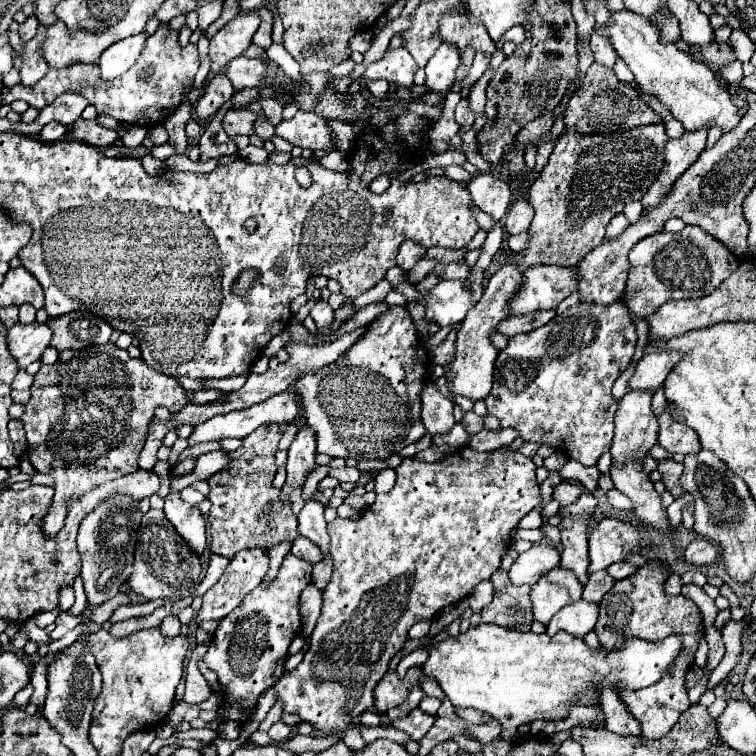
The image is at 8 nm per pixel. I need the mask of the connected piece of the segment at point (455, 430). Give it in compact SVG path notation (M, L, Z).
M455 423L449 433L433 436L432 442L437 446L448 444L453 448L461 448L467 445L470 437L471 435L465 431L464 427L460 423Z

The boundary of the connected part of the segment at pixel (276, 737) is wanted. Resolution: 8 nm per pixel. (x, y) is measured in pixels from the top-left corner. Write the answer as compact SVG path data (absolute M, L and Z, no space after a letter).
M277 721L277 723L273 723L273 727L269 729L269 737L271 737L273 741L285 741L285 739L291 737L291 727L285 725L283 721Z

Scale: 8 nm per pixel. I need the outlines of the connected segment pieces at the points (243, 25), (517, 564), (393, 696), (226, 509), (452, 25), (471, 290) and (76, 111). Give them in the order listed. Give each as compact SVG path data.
M253 13L247 17L239 15L211 37L209 59L213 73L221 73L231 59L243 55L243 51L251 45L251 37L257 25L259 25L257 15Z
M539 543L533 545L529 551L521 553L513 561L509 569L509 579L513 585L535 585L543 575L547 575L557 565L559 565L557 549Z
M409 669L405 679L399 679L397 673L387 673L387 677L383 677L375 689L373 689L373 697L375 697L375 711L377 713L387 713L387 709L401 705L407 699L407 689L411 685L419 683L425 691L427 697L437 697L439 701L443 701L443 691L439 689L439 685L435 685L435 681L427 681L427 677L423 677L421 669Z
M261 425L249 437L243 439L243 445L229 453L231 463L207 479L211 491L205 499L211 501L209 525L211 525L211 551L227 557L229 561L245 549L271 549L277 543L289 541L295 543L299 537L297 517L291 507L281 503L281 489L273 487L273 477L277 471L275 451L281 439L279 425Z
M459 13L443 15L439 31L441 31L441 39L445 43L455 45L461 55L465 47L473 47L473 51L481 51L489 57L497 49L491 37L487 37L487 31L483 29L483 25L469 25L467 17L459 17Z
M439 281L437 287L431 289L429 297L419 297L419 303L425 307L427 321L437 321L437 325L445 327L451 323L461 323L467 311L483 297L483 285L471 281Z
M63 93L51 105L47 105L31 125L19 123L17 125L17 133L21 133L21 135L37 135L51 121L59 121L63 125L71 125L75 119L81 117L81 113L83 113L83 109L87 105L89 103L81 95Z

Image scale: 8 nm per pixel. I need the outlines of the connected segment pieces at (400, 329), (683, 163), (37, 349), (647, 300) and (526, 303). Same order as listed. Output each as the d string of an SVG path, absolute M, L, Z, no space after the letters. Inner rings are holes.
M391 307L371 323L371 329L343 355L337 365L297 379L295 389L305 409L307 425L315 429L317 453L341 459L387 459L409 443L419 441L427 431L421 423L421 391L429 379L429 355L417 337L407 307Z
M701 127L697 131L685 131L679 139L669 139L665 145L665 165L651 185L651 189L643 195L641 203L647 213L647 209L653 209L659 205L659 201L671 191L671 185L677 177L681 177L703 153L705 141L707 141L709 127Z
M45 323L31 325L13 325L7 329L7 347L11 357L17 361L19 369L25 369L29 363L39 361L41 353L49 347L51 329Z
M687 225L679 233L655 233L629 251L631 267L623 301L635 319L645 319L667 301L701 299L713 293L739 267L733 261L733 253L701 227Z
M539 265L523 273L521 287L509 299L509 315L525 315L543 309L555 309L575 291L575 269L557 265Z

